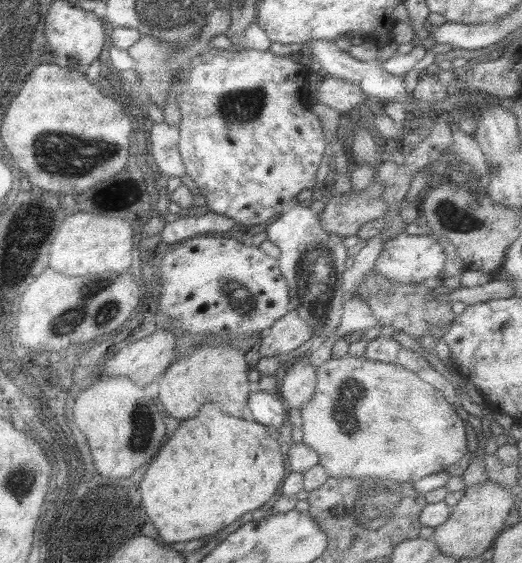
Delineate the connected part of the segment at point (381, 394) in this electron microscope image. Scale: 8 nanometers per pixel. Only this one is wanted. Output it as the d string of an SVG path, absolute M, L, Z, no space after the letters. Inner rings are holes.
M346 354L321 363L315 374L313 396L299 410L301 439L317 453L318 462L329 477L414 483L428 474L445 471L468 451L464 424L454 407L414 372L399 365Z

